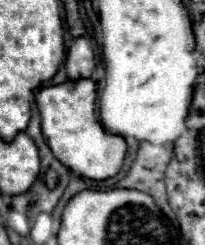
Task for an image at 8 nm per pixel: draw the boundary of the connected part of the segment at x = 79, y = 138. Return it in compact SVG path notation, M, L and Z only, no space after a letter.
M66 80L58 86L40 88L40 92L36 94L36 104L40 116L44 108L42 134L46 138L46 144L66 168L90 180L106 180L120 172L126 156L126 142L122 136L106 132L98 122L94 80Z

